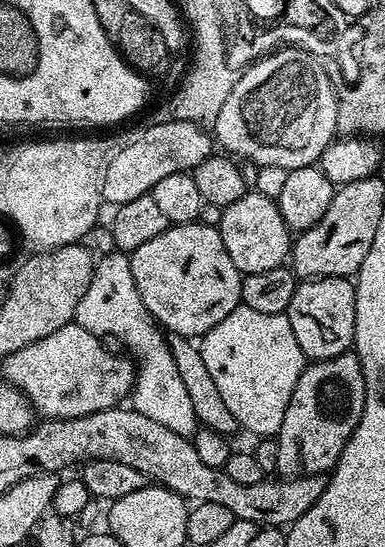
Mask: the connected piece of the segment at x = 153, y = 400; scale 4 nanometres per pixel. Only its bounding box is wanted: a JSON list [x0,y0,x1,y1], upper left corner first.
[73,251,200,438]

